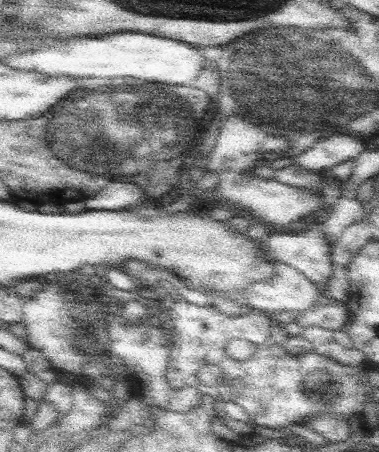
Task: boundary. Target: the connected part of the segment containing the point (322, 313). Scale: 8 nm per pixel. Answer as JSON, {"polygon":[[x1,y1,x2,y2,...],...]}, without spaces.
{"polygon":[[324,297,324,305,306,313,306,317,296,322,303,328,311,325,321,326,329,330,340,330,349,318,349,307,341,301]]}

